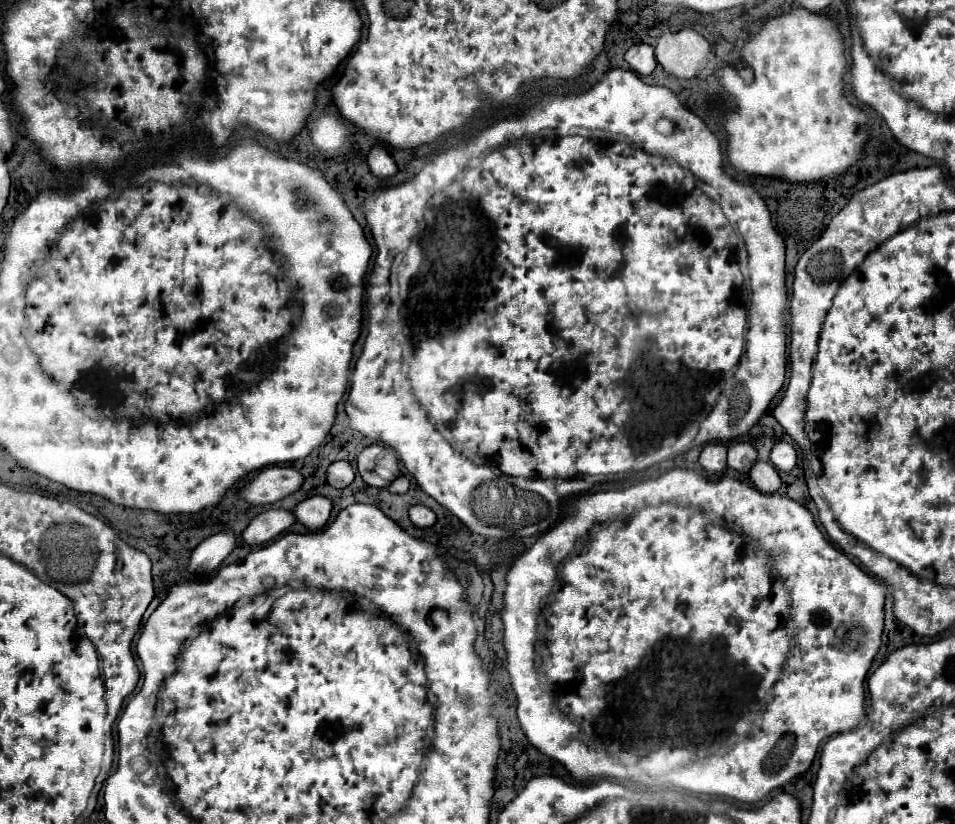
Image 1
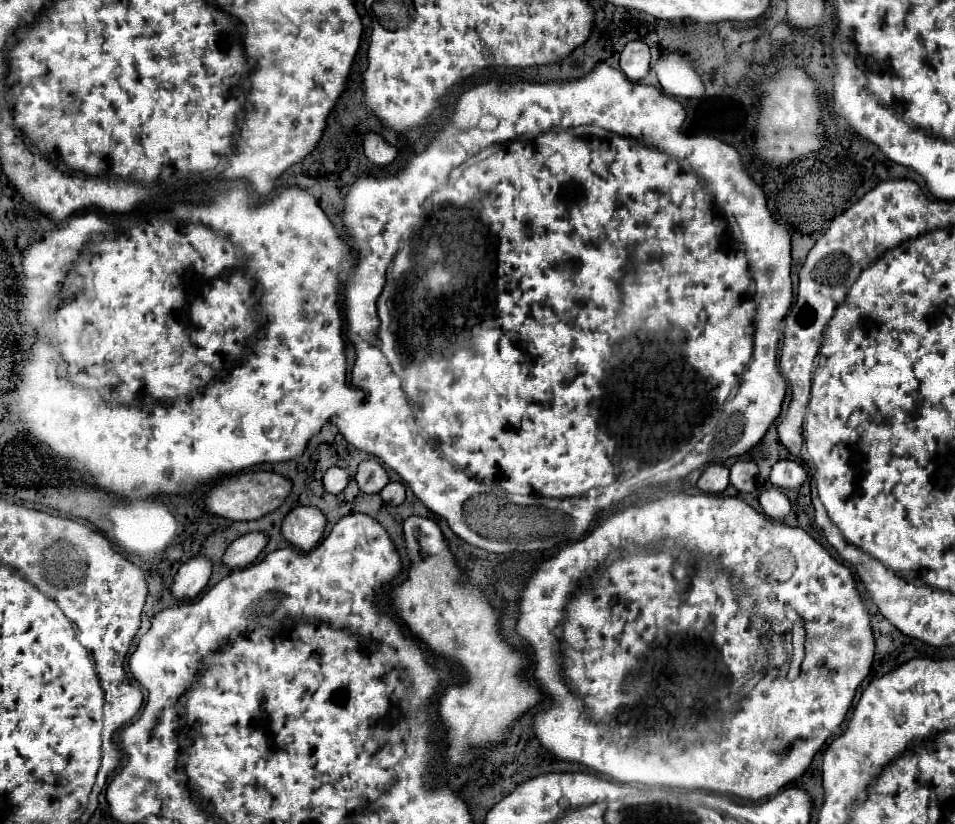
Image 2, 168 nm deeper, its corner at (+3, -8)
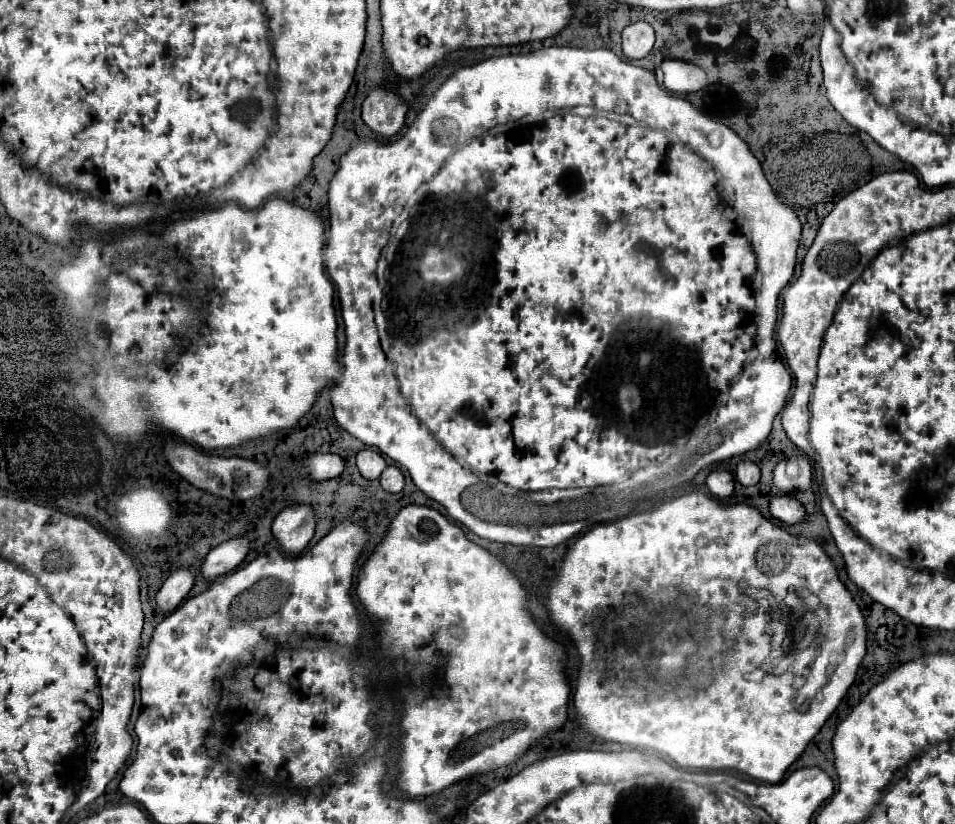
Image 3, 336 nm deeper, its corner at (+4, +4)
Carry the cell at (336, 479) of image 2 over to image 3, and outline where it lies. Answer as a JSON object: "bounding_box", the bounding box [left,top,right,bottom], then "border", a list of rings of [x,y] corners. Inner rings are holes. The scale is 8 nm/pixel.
{"bounding_box":[307,454,343,480],"border":[[[315,454],[307,460],[313,480],[331,480],[343,472],[343,460],[337,454]]]}

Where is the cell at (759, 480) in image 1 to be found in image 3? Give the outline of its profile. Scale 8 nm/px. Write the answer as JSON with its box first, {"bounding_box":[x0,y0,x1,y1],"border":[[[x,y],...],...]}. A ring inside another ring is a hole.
{"bounding_box":[769,494,805,524],"border":[[[779,494],[773,496],[769,502],[769,510],[771,516],[785,522],[785,524],[797,524],[805,520],[805,508],[801,506],[801,502],[789,494]]]}

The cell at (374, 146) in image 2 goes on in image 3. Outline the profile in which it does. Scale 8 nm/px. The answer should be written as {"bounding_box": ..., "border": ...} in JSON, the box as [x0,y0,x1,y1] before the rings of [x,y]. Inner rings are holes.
{"bounding_box":[363,88,407,138],"border":[[[375,88],[363,102],[363,122],[383,138],[395,138],[405,122],[407,106],[403,100],[387,90]]]}

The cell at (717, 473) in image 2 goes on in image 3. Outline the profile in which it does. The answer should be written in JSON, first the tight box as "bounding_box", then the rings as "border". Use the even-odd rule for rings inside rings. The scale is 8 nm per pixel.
{"bounding_box":[705,470,733,498],"border":[[[713,470],[709,472],[705,484],[709,486],[711,494],[717,498],[729,498],[733,492],[733,476],[727,470]]]}

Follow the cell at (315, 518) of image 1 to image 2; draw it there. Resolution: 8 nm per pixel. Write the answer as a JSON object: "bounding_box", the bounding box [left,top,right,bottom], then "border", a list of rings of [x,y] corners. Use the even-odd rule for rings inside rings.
{"bounding_box":[282,506,326,552],"border":[[[312,506],[294,508],[282,522],[282,536],[302,552],[310,552],[324,534],[326,518]]]}

